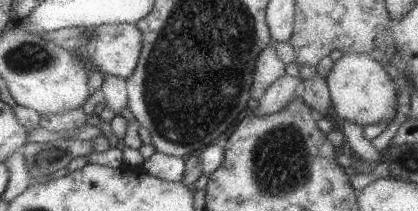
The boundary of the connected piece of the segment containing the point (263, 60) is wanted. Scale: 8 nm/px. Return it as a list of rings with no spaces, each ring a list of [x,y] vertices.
[[[268,45],[264,48],[259,60],[256,63],[256,74],[254,75],[254,88],[252,96],[256,100],[260,100],[264,96],[264,92],[271,87],[276,80],[285,75],[284,62],[278,58],[275,47]]]

